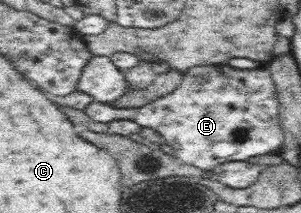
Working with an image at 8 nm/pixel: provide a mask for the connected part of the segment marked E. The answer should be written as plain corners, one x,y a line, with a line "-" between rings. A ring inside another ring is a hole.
207,65
207,66
197,66
193,67
193,69
187,70
182,74
182,80
179,85
169,93
158,97
151,101
151,103
147,103
143,107
139,107
137,109
113,109
109,107
108,104
101,103
93,103
84,109
84,112
87,114
89,119
93,119
93,121
97,121
99,123
105,123
106,121
116,120
116,119
126,119
127,121
132,121
136,123
139,128
151,128
157,135
159,135
160,139
164,141
164,144
167,147
171,147
173,149
173,157
176,160
179,160
181,164
193,166
196,169
201,170
201,172
210,173
213,169
220,164
227,163
229,161
246,161
247,158
251,156
264,154
267,152
273,152
277,150
282,144
283,132
282,129
278,125
278,109
279,104
276,100
276,93
274,90
274,85
272,84
269,72
265,68
253,69
249,71
239,71
238,69
233,69
227,65

